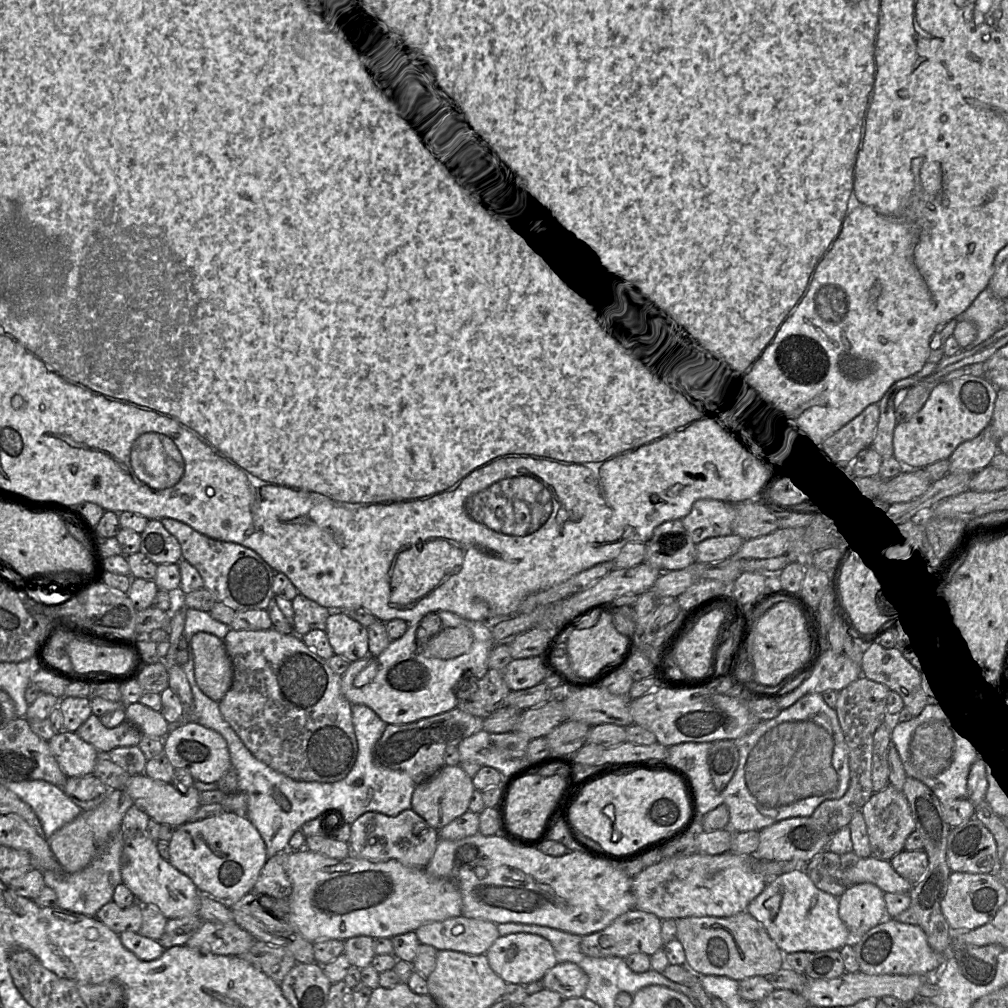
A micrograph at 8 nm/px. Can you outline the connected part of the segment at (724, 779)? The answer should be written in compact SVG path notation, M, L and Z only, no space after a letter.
M721 739L709 742L707 764L712 782L718 791L722 791L736 771L739 753L734 740Z

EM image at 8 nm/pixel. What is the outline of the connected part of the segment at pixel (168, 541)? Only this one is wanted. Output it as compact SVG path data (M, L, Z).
M149 520L140 538L140 552L156 565L178 564L182 559L178 540L165 529L161 520Z

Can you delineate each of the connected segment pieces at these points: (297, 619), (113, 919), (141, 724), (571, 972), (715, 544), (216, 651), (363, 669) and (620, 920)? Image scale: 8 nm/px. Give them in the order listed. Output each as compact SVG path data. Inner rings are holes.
M299 593L291 602L294 611L293 634L303 636L315 629L325 631L330 615L328 608Z
M111 901L105 904L95 917L118 935L122 932L138 933L143 920L141 905L137 902L128 907L120 907Z
M139 701L124 706L126 720L136 725L143 735L165 738L170 731L170 724L161 711L141 704Z
M558 962L542 979L544 988L557 992L562 998L582 997L587 989L589 977L572 962Z
M735 534L707 538L695 545L695 561L724 560L737 553L744 542L742 537Z
M206 632L194 634L189 643L194 659L194 676L204 694L219 702L230 689L233 667L223 640Z
M438 611L432 615L440 617L440 631L446 627L464 625L474 635L473 644L468 653L452 659L427 658L421 654L422 648L416 643L418 620L408 624L405 634L390 641L388 647L379 655L367 655L365 658L350 663L346 672L341 676L341 690L344 697L352 704L362 704L373 710L387 724L407 724L450 711L457 707L455 687L461 678L473 676L482 678L489 670L488 659L493 649L494 641L489 623L464 619L449 611Z
M634 908L617 917L605 929L582 936L580 948L585 955L594 958L620 957L624 959L635 953L651 956L664 947L661 925L662 920L654 914Z

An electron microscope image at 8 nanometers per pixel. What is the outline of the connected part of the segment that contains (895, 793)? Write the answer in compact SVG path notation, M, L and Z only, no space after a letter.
M889 784L884 789L874 792L861 811L866 822L872 856L889 861L905 850L905 841L916 830L916 825L908 800L902 791Z

